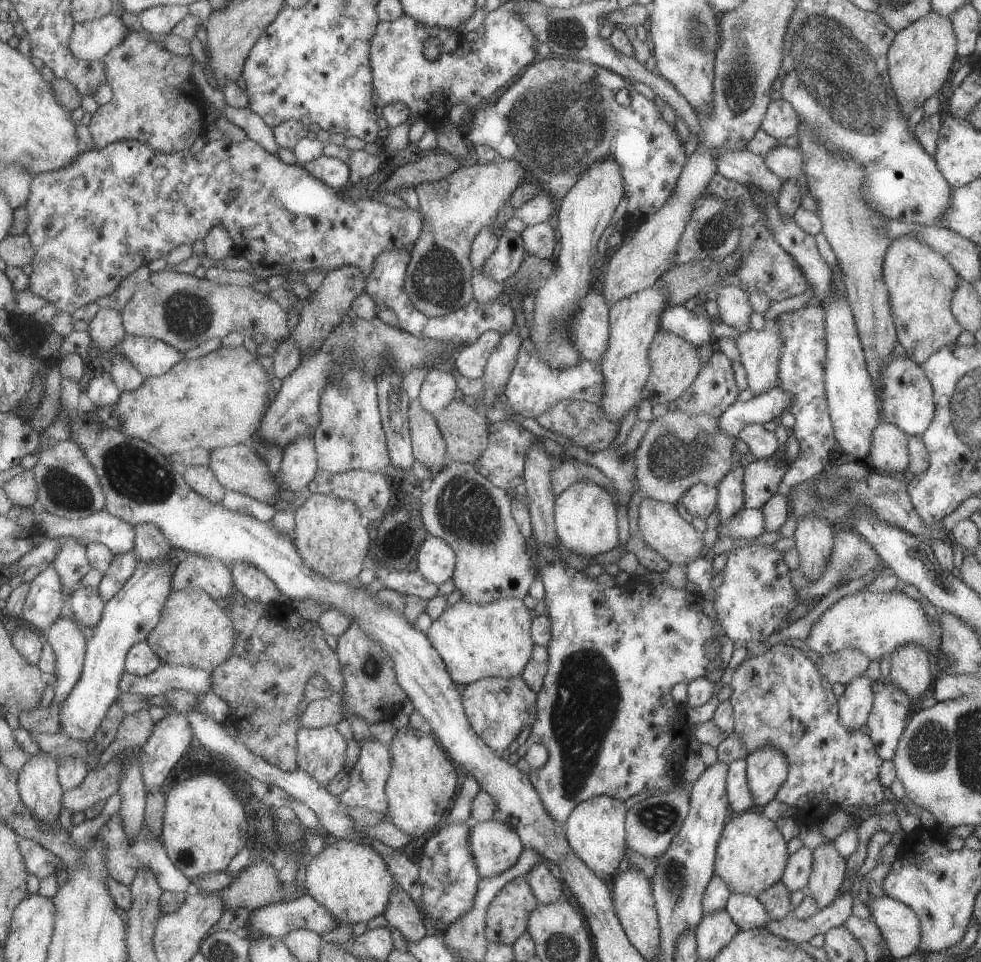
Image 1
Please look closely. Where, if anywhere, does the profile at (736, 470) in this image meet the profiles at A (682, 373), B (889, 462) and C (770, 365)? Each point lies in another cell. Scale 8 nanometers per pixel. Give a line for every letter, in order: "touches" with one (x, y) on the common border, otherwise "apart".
A: apart
B: apart
C: apart

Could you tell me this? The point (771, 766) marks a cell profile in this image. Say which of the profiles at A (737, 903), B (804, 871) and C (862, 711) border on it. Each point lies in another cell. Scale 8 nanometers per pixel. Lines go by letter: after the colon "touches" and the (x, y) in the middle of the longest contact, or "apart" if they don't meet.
A: apart
B: apart
C: apart

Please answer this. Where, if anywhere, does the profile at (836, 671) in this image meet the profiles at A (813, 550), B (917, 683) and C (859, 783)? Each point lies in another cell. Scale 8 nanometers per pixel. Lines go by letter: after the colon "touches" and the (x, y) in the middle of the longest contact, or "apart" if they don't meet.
A: apart
B: apart
C: touches (821, 675)

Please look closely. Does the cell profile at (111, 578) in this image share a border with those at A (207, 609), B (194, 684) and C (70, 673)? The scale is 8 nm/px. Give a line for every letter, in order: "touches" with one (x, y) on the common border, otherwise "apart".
A: apart
B: apart
C: apart

